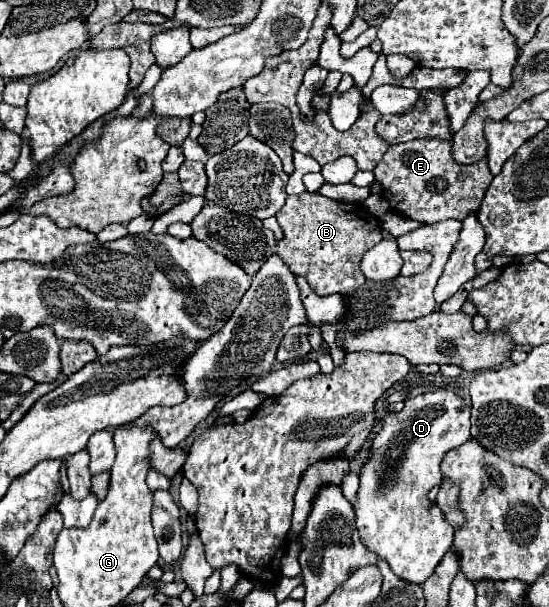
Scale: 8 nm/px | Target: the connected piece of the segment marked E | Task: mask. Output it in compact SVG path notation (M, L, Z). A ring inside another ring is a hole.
M414 139L388 147L380 165L376 165L374 175L376 181L382 183L384 197L388 197L390 209L394 213L430 225L444 219L462 221L470 211L480 207L492 181L488 163L482 159L472 165L460 165L452 159L450 147L450 141L440 139Z

